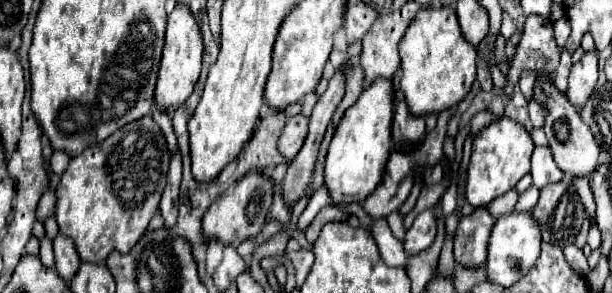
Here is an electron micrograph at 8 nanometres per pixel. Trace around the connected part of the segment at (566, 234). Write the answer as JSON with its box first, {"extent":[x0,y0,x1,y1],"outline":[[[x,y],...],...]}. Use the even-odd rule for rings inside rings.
{"extent":[533,176,587,248],"outline":[[[569,176],[541,190],[533,214],[541,224],[543,242],[559,248],[575,242],[575,236],[579,234],[579,228],[587,218],[585,206]]]}

